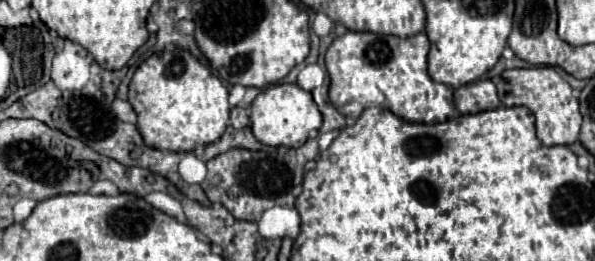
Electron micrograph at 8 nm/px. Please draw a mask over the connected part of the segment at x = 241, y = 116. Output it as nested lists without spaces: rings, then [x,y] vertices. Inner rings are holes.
[[[233,107],[231,109],[231,125],[235,129],[241,129],[241,127],[247,127],[249,125],[249,115],[243,107]]]

